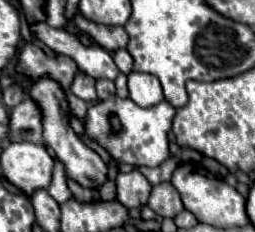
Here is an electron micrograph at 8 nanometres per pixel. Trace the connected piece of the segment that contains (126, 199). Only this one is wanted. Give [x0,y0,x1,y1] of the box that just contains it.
[115,169,151,209]

